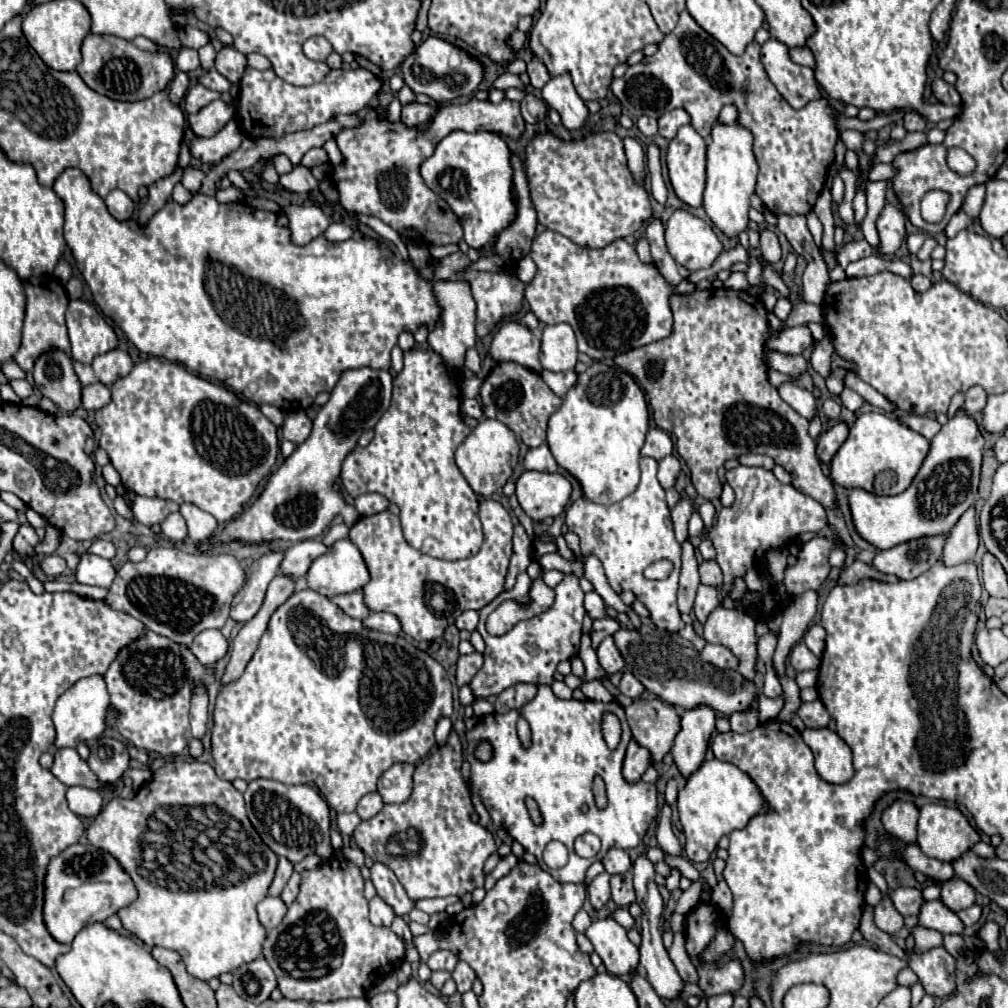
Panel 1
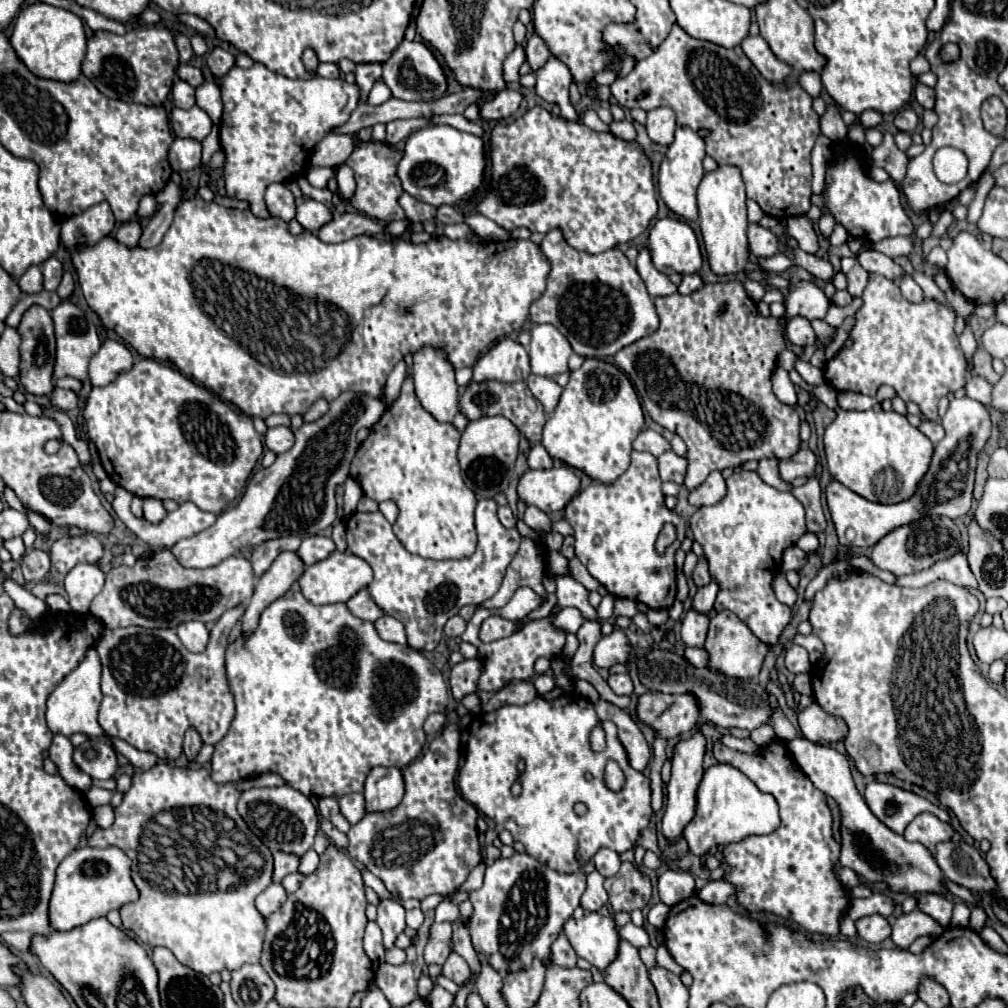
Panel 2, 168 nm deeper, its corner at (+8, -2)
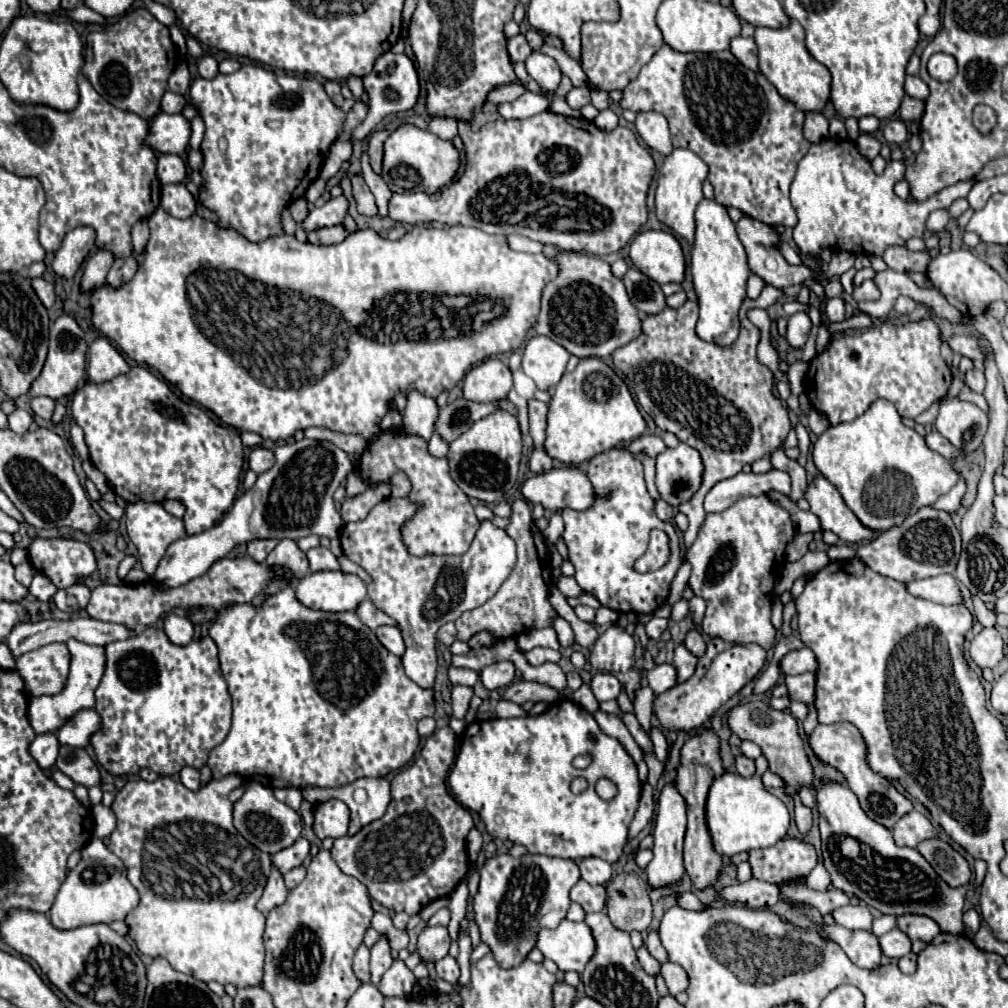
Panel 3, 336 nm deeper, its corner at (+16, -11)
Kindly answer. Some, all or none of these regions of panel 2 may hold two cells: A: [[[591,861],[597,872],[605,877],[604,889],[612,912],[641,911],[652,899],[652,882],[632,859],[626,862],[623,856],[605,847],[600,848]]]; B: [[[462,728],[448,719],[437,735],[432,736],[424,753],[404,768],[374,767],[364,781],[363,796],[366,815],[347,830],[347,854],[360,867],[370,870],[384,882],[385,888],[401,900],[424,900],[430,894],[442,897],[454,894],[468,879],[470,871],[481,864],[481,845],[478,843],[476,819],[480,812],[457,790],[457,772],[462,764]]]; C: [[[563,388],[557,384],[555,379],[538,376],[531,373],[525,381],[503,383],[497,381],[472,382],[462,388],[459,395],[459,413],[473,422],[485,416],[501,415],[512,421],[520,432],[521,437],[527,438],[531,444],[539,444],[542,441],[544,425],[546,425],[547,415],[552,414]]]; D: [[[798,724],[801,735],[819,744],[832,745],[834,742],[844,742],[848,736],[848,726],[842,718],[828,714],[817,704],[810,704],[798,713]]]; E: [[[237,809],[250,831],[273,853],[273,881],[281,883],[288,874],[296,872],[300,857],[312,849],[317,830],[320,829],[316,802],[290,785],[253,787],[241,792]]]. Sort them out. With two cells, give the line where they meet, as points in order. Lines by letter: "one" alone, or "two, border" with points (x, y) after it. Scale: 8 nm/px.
A: two, border (622, 858), (617, 871), (605, 878)
B: two, border (401, 769), (404, 793), (399, 802), (391, 809), (366, 813)
C: two, border (525, 381), (527, 388), (547, 414)
D: one
E: two, border (273, 853), (276, 850), (281, 850), (294, 853), (299, 857)

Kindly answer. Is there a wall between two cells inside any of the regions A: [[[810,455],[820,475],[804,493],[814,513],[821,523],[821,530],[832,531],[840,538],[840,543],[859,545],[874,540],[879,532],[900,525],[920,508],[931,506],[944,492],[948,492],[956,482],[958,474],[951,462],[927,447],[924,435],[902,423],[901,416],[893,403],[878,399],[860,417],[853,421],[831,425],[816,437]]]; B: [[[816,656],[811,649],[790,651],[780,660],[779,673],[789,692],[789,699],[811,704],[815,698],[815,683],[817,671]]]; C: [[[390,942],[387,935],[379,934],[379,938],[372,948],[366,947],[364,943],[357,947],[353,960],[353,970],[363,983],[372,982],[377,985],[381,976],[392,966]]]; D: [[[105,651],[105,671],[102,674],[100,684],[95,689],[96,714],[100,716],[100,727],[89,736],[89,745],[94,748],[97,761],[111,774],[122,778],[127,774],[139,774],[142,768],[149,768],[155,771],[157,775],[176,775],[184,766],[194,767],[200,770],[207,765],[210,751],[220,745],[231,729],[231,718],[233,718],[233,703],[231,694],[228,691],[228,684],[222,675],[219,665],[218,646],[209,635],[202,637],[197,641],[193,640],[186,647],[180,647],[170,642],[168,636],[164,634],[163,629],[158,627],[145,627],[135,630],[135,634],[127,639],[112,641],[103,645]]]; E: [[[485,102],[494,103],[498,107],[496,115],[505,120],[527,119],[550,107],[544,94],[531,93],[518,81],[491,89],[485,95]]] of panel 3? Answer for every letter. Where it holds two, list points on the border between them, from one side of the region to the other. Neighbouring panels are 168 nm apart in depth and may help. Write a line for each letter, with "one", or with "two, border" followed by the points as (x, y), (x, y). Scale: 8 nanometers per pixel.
A: two, border (820, 474), (838, 491), (843, 502), (853, 514), (861, 522), (878, 532)
B: two, border (814, 673), (806, 671), (783, 677)
C: two, border (369, 948), (369, 973), (371, 981)
D: one
E: two, border (526, 89), (516, 98), (501, 102), (497, 106)

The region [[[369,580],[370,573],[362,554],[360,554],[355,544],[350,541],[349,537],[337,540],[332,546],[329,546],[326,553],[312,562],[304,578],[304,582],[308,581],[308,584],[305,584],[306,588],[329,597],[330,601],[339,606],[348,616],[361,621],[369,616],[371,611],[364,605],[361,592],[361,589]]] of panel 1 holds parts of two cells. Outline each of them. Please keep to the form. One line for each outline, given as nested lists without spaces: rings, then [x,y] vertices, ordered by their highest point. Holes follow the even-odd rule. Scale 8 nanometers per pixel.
[[[349,537],[337,540],[332,546],[329,546],[326,553],[312,562],[304,578],[304,582],[308,581],[308,584],[305,584],[306,588],[327,597],[347,594],[347,592],[355,592],[355,590],[361,591],[369,580],[370,573],[362,558],[362,554],[360,554],[355,544],[350,541]]]
[[[359,590],[347,592],[347,594],[337,594],[329,597],[329,599],[348,616],[357,620],[364,620],[364,618],[369,616],[371,611],[364,605],[363,594]]]

